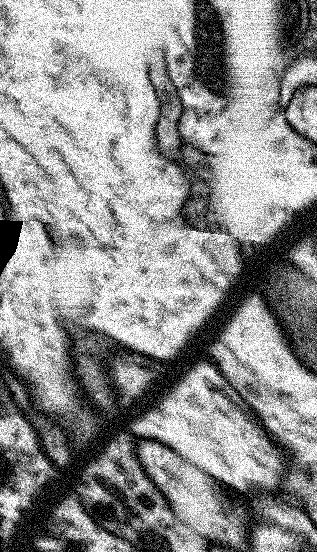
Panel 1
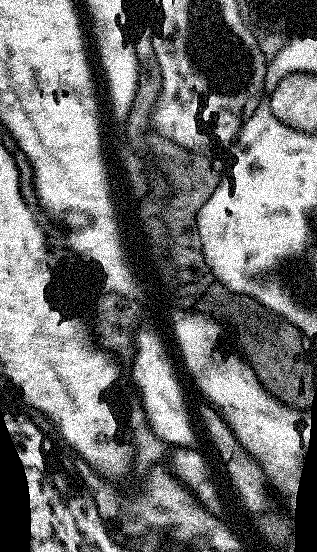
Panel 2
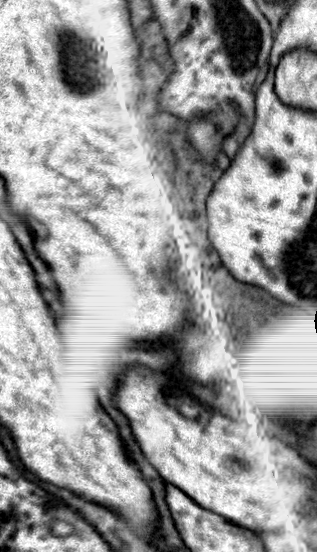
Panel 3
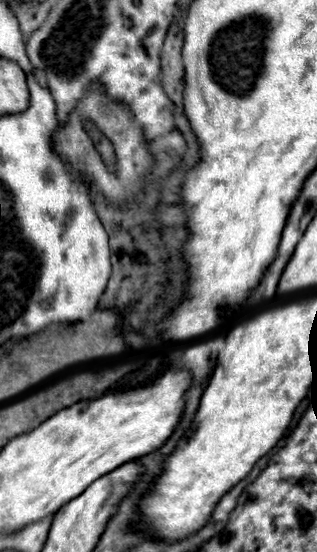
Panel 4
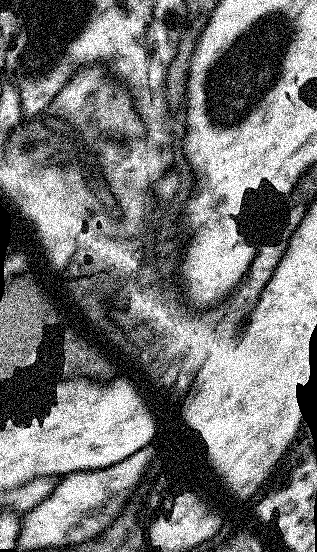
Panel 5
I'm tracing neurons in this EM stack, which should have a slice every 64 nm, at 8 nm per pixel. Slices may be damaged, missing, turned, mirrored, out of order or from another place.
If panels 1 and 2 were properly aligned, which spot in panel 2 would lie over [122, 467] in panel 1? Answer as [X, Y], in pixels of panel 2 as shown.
[137, 476]

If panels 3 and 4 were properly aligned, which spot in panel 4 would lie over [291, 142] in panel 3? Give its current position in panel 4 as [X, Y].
[26, 152]

